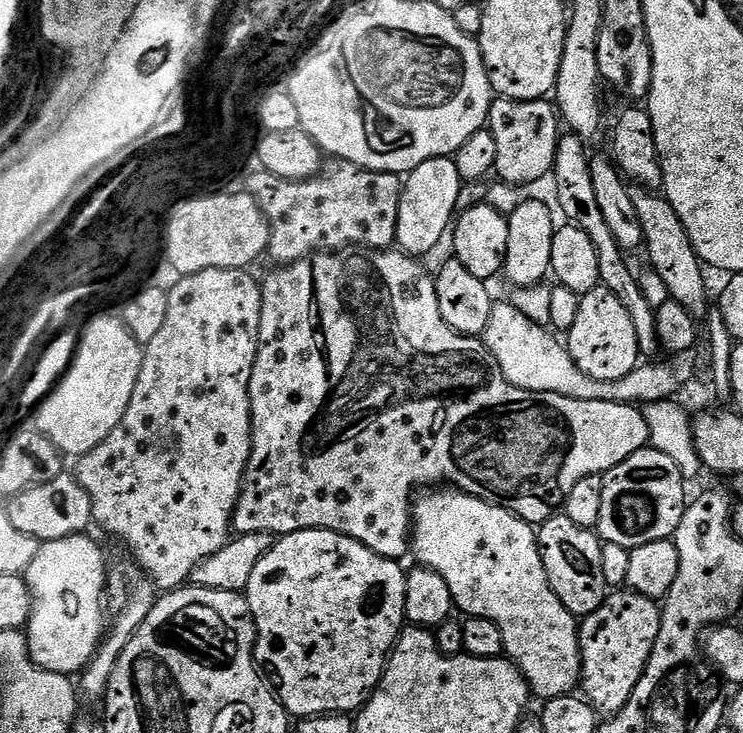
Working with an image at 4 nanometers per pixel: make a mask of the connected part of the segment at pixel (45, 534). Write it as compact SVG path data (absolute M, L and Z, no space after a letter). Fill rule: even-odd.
M75 475L55 476L30 490L19 492L6 505L8 517L10 522L14 522L14 527L22 530L22 534L30 534L30 538L41 542L87 533L88 524L93 523L90 494L86 494Z

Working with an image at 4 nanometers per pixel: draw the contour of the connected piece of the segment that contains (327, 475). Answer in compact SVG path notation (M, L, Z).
M341 250L317 255L311 263L298 260L295 264L277 267L277 272L268 281L263 281L260 345L248 387L252 407L252 453L244 475L244 486L232 515L232 527L239 535L265 532L279 538L321 528L354 538L382 558L403 561L404 555L407 557L410 552L414 507L412 488L448 485L457 492L465 492L510 510L530 525L539 526L563 509L570 490L574 490L582 478L603 476L630 458L630 454L649 447L646 418L637 405L579 400L553 392L524 392L515 388L502 374L483 339L461 336L448 325L446 318L442 318L433 273L428 273L420 264L423 263L419 259L400 250Z

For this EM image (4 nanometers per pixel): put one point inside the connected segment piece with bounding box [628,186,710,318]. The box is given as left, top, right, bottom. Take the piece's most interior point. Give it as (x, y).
(677, 265)

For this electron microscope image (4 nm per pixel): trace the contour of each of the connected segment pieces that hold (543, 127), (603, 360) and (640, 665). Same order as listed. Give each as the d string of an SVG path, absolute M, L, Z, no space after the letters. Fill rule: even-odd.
M493 99L492 109L488 115L487 131L492 133L494 146L498 146L498 158L496 159L495 175L503 183L515 186L522 184L536 184L543 176L547 177L556 165L556 151L560 145L562 135L562 120L558 115L555 103L543 100L506 100Z
M602 286L590 290L581 296L578 306L578 319L566 334L566 347L574 358L578 370L582 370L595 380L618 380L626 378L642 360L642 353L638 346L638 334L634 334L634 322L630 322L630 314Z
M631 590L613 591L598 610L583 617L580 630L580 674L582 692L601 717L617 716L630 702L634 686L642 678L660 633L660 609L657 601Z

